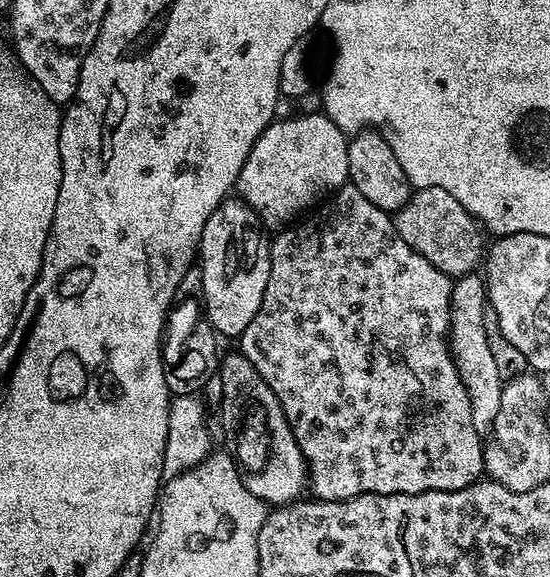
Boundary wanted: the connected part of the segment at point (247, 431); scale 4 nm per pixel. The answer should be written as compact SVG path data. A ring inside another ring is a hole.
M234 350L222 357L218 379L223 379L223 424L235 439L233 455L239 477L251 494L257 494L268 506L286 506L298 501L309 484L307 459L297 446L297 438L283 413L281 402L273 390L257 374L257 366Z

